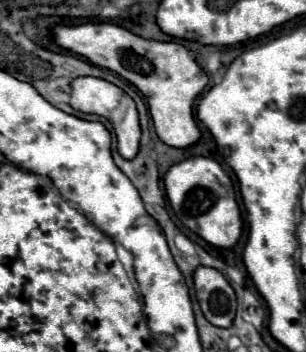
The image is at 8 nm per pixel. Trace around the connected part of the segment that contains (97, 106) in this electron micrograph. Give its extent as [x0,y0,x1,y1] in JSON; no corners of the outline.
[70,77,140,159]

